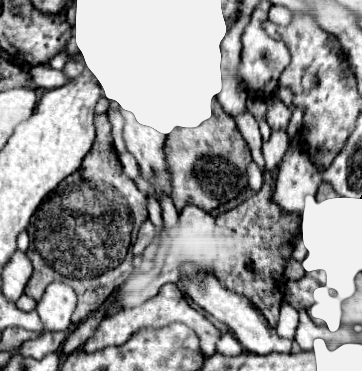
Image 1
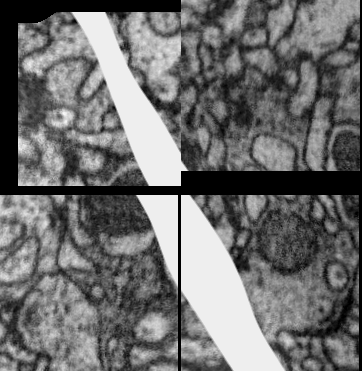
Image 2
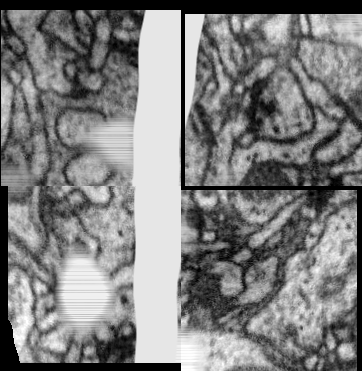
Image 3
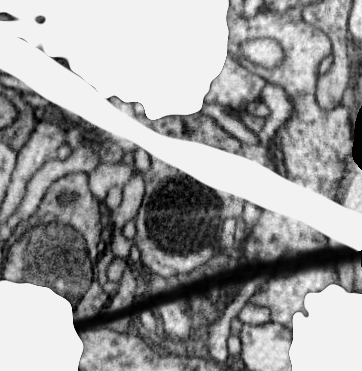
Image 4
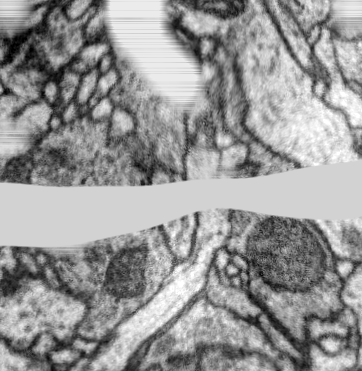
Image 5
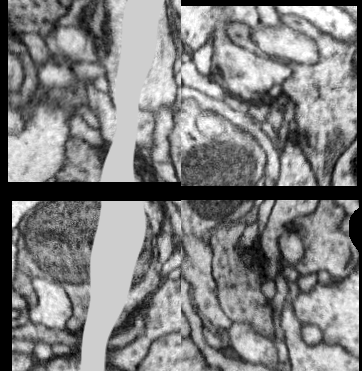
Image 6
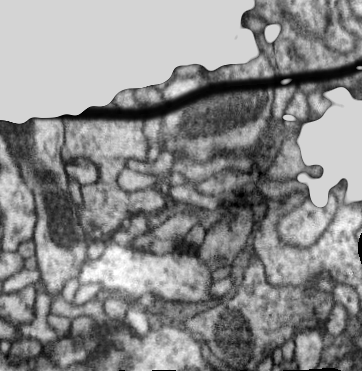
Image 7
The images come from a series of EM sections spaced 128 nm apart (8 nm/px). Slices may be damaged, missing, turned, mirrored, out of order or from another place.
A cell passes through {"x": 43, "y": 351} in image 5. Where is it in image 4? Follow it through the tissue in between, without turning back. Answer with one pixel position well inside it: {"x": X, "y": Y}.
{"x": 252, "y": 314}

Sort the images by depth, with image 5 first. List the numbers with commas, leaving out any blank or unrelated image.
5, 1, 6, 4, 2, 3, 7

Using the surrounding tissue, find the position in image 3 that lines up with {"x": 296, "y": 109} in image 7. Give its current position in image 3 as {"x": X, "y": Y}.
{"x": 336, "y": 148}

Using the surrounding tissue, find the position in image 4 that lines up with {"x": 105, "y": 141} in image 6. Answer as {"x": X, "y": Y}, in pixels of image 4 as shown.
{"x": 93, "y": 178}

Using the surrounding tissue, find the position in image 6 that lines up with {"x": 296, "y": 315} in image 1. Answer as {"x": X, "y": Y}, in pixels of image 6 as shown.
{"x": 288, "y": 330}

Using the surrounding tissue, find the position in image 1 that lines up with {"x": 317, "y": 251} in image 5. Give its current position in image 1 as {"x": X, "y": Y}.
{"x": 45, "y": 227}

